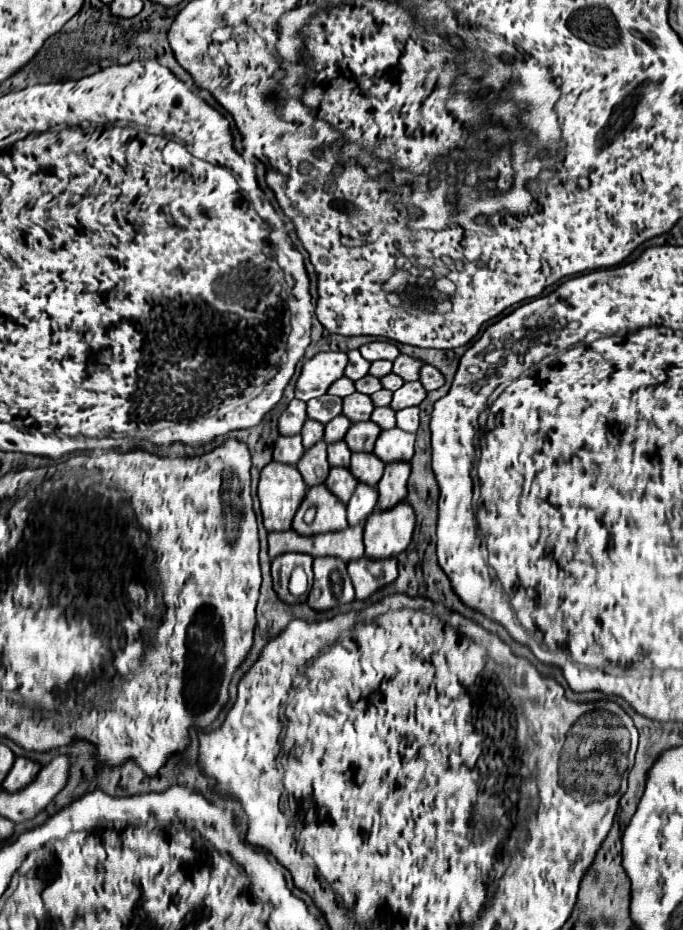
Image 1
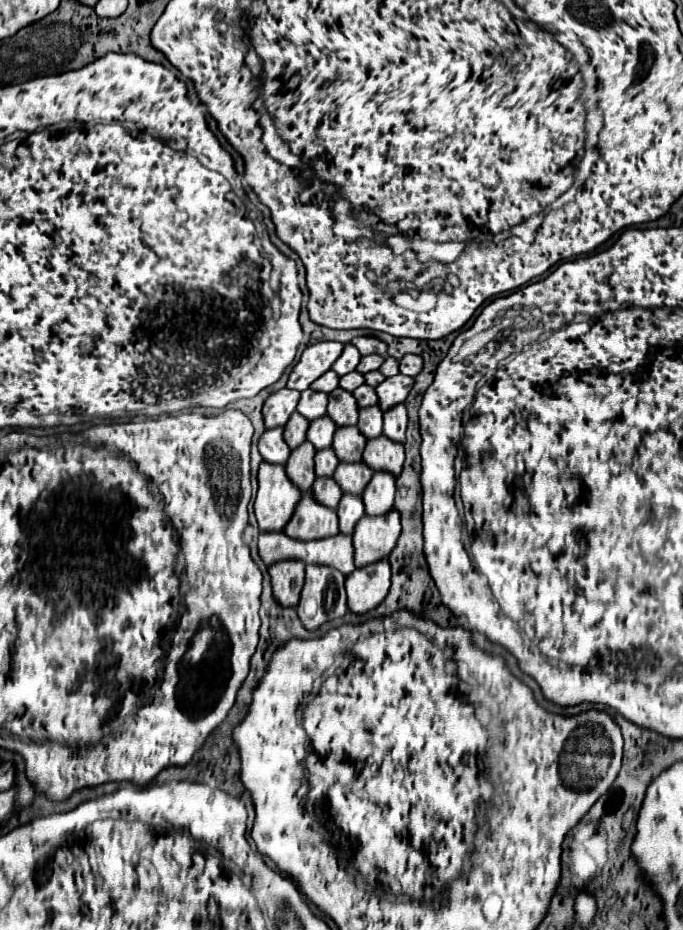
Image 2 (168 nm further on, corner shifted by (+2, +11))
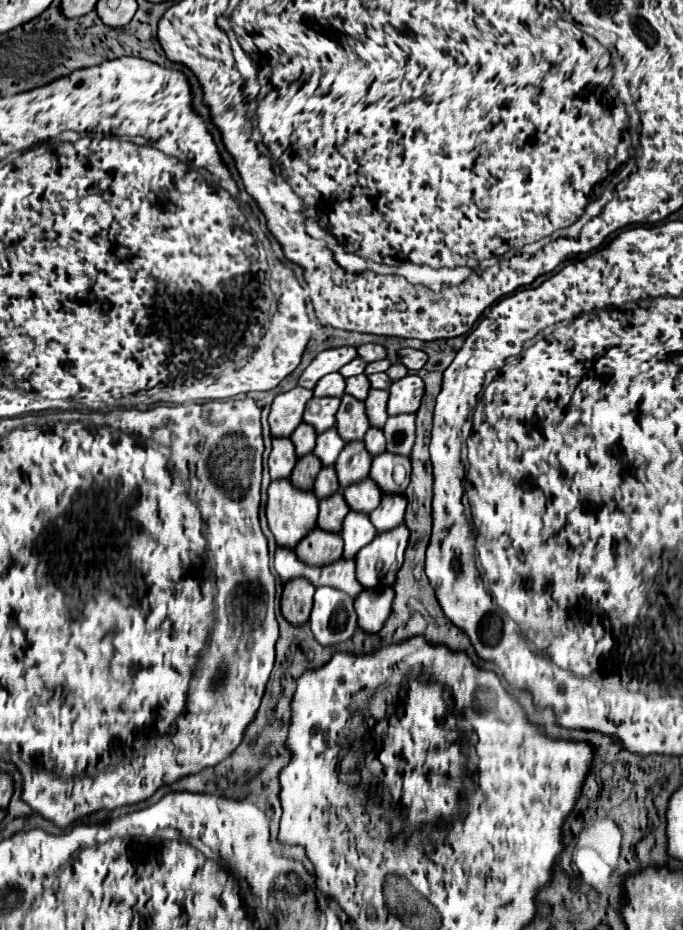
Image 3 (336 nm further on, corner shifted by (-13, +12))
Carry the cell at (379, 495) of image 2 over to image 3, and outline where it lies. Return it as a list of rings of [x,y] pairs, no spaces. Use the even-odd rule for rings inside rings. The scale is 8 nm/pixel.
[[[384,494],[380,506],[370,514],[370,520],[376,528],[376,532],[388,532],[404,522],[404,510],[406,510],[406,498],[404,496],[392,496]]]

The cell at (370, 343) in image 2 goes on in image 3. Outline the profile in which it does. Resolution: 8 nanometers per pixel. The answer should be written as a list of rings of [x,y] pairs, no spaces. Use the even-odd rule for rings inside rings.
[[[364,344],[364,346],[358,348],[358,356],[364,358],[364,362],[370,364],[370,362],[376,362],[376,360],[384,358],[386,350],[382,346],[378,346],[378,344]]]

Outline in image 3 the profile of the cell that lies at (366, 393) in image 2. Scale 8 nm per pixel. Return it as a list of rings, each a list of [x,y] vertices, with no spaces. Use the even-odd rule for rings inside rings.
[[[370,390],[368,398],[364,402],[370,426],[384,428],[384,422],[388,418],[388,414],[386,414],[386,400],[388,400],[388,392],[386,390]]]

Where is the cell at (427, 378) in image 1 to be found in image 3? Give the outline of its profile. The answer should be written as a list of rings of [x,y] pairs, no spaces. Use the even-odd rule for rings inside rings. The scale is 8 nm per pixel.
[[[412,348],[398,350],[398,358],[408,370],[420,370],[424,366],[424,362],[428,360],[428,356],[422,350],[412,350]]]

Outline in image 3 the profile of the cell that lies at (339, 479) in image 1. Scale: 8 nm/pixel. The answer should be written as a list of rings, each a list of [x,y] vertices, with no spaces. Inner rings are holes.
[[[336,492],[330,498],[320,500],[318,524],[320,524],[320,528],[332,528],[332,532],[340,532],[340,524],[348,512],[350,512],[350,508],[348,508],[344,496],[340,492]]]

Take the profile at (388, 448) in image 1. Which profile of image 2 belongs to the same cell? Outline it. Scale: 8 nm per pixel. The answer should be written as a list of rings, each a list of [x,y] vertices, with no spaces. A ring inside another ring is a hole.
[[[385,435],[373,437],[373,441],[367,441],[363,461],[373,471],[389,471],[393,475],[399,475],[405,461],[405,445],[389,441]]]

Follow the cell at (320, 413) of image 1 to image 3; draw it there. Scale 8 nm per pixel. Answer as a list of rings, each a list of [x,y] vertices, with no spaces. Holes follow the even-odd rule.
[[[314,396],[306,404],[304,422],[310,424],[316,430],[316,434],[322,434],[336,424],[338,406],[340,406],[340,398],[316,398]]]

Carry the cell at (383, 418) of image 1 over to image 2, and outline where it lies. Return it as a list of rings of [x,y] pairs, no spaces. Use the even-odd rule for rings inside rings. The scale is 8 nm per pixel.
[[[379,405],[363,407],[363,409],[359,411],[359,423],[357,423],[357,427],[361,429],[361,433],[363,433],[367,439],[381,435],[381,417],[383,417],[383,411],[381,411]]]

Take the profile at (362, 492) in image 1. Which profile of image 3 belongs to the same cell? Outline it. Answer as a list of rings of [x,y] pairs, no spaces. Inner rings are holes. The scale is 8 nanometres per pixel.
[[[350,512],[344,518],[344,526],[340,532],[344,540],[344,552],[342,558],[354,558],[360,548],[370,544],[376,536],[376,528],[372,528],[372,522],[366,514],[360,512]]]

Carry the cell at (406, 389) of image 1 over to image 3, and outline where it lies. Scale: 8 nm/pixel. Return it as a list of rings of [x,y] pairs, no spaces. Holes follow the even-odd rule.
[[[416,374],[392,382],[388,398],[388,416],[414,414],[420,408],[422,394],[424,394],[424,382]]]

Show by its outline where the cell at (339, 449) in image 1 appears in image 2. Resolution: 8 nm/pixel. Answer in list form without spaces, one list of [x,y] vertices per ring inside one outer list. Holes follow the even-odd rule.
[[[333,447],[317,451],[317,455],[315,455],[315,473],[317,473],[317,477],[333,475],[337,465],[339,465],[339,461],[337,461],[337,455],[333,453]]]

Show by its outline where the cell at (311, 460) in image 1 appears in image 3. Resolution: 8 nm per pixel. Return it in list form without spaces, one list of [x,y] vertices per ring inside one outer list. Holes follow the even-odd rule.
[[[306,454],[302,458],[298,458],[296,462],[296,468],[292,470],[292,476],[290,476],[290,482],[300,488],[300,490],[312,490],[314,486],[314,480],[320,472],[320,460],[314,456],[314,454]]]

